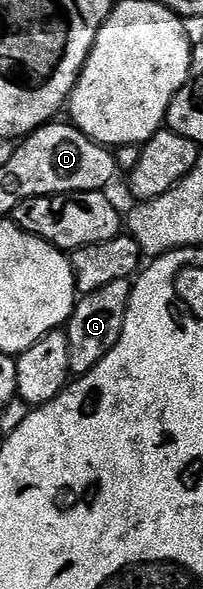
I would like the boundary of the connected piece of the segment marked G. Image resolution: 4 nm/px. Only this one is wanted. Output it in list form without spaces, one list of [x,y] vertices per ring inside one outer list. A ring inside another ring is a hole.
[[[117,279],[113,283],[105,283],[92,293],[84,293],[75,302],[75,310],[67,320],[65,332],[69,339],[69,367],[72,374],[88,373],[121,339],[121,331],[125,327],[125,315],[131,298],[132,282],[128,279]]]

